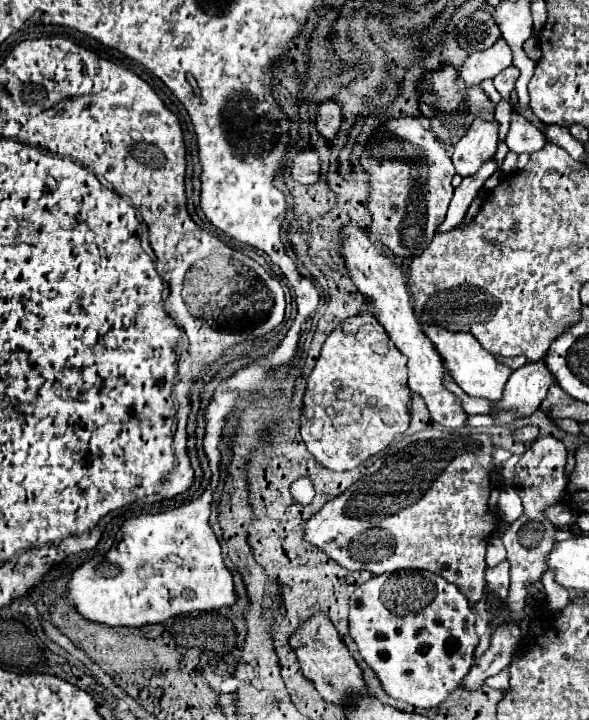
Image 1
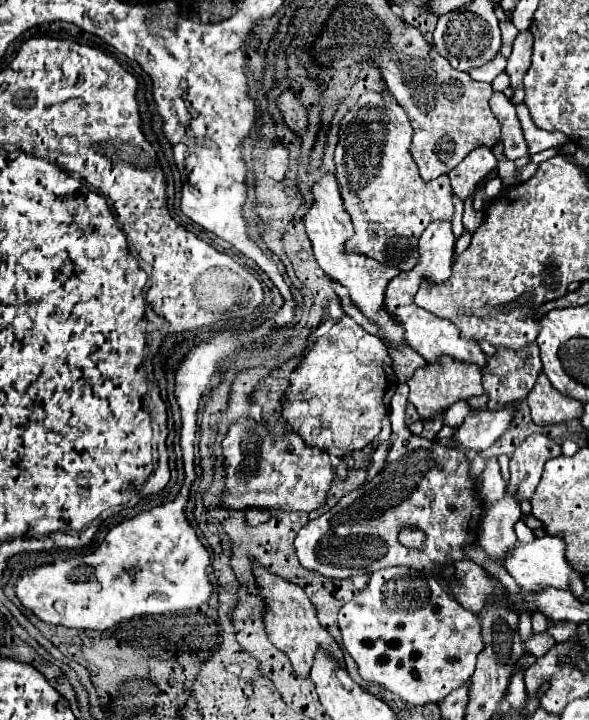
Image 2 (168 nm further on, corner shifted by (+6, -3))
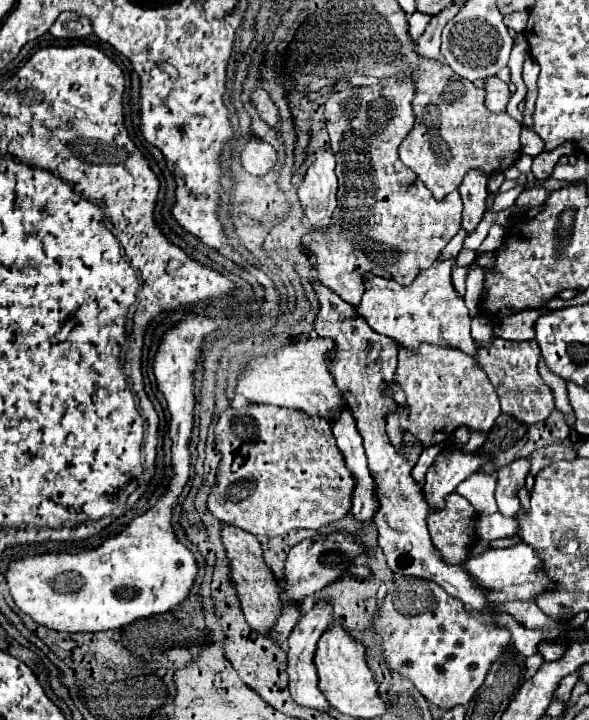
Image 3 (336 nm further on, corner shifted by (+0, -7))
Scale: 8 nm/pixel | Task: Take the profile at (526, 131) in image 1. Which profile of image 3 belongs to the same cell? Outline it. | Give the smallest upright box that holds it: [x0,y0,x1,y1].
[485,76,511,114]

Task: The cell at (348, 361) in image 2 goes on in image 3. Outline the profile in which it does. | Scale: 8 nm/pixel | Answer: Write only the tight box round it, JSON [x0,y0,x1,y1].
[237,336,347,424]

